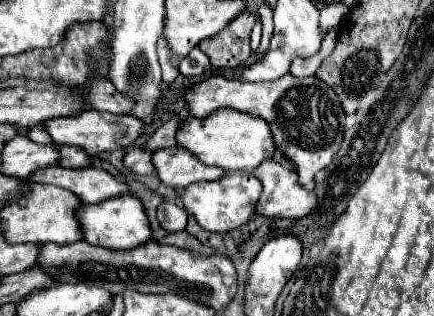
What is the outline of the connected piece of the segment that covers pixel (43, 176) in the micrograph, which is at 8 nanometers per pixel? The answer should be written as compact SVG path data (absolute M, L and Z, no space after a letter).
M49 165L35 171L29 177L33 183L49 183L63 187L79 197L81 203L101 203L109 197L129 193L127 185L117 181L103 169L83 167L83 169L63 169L59 165Z

